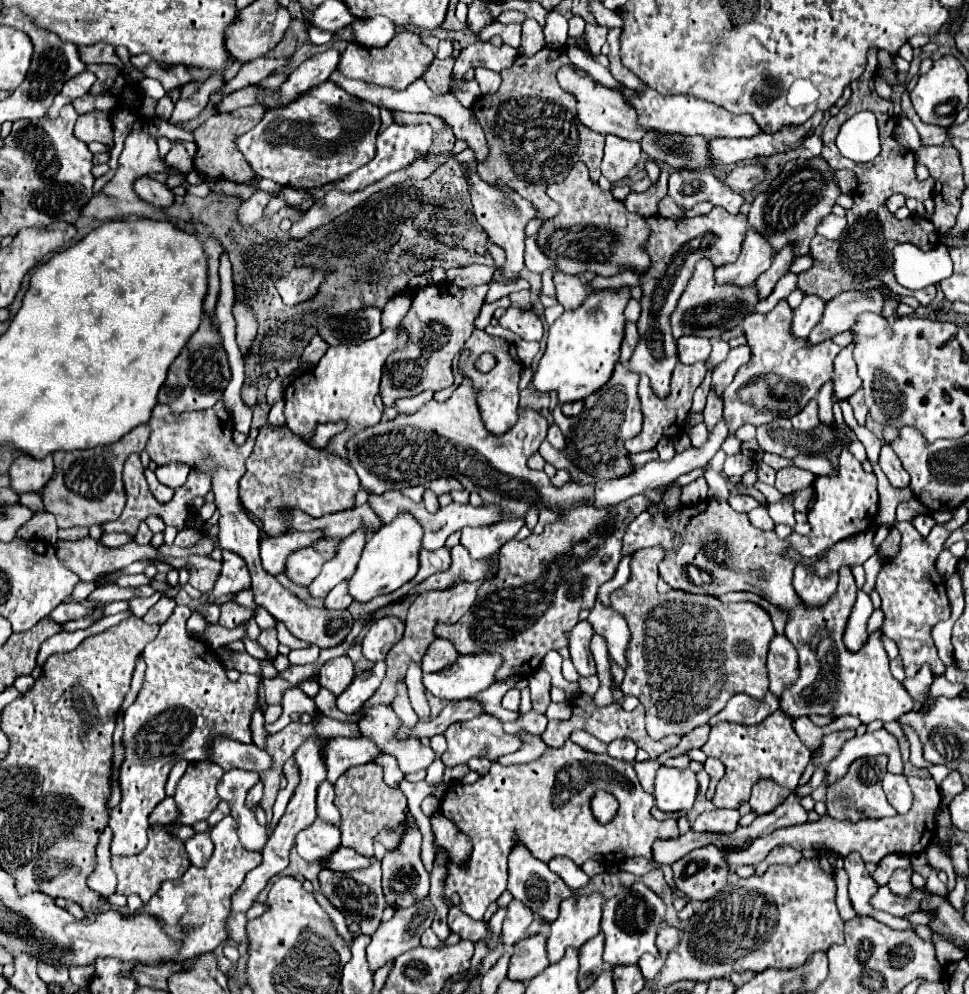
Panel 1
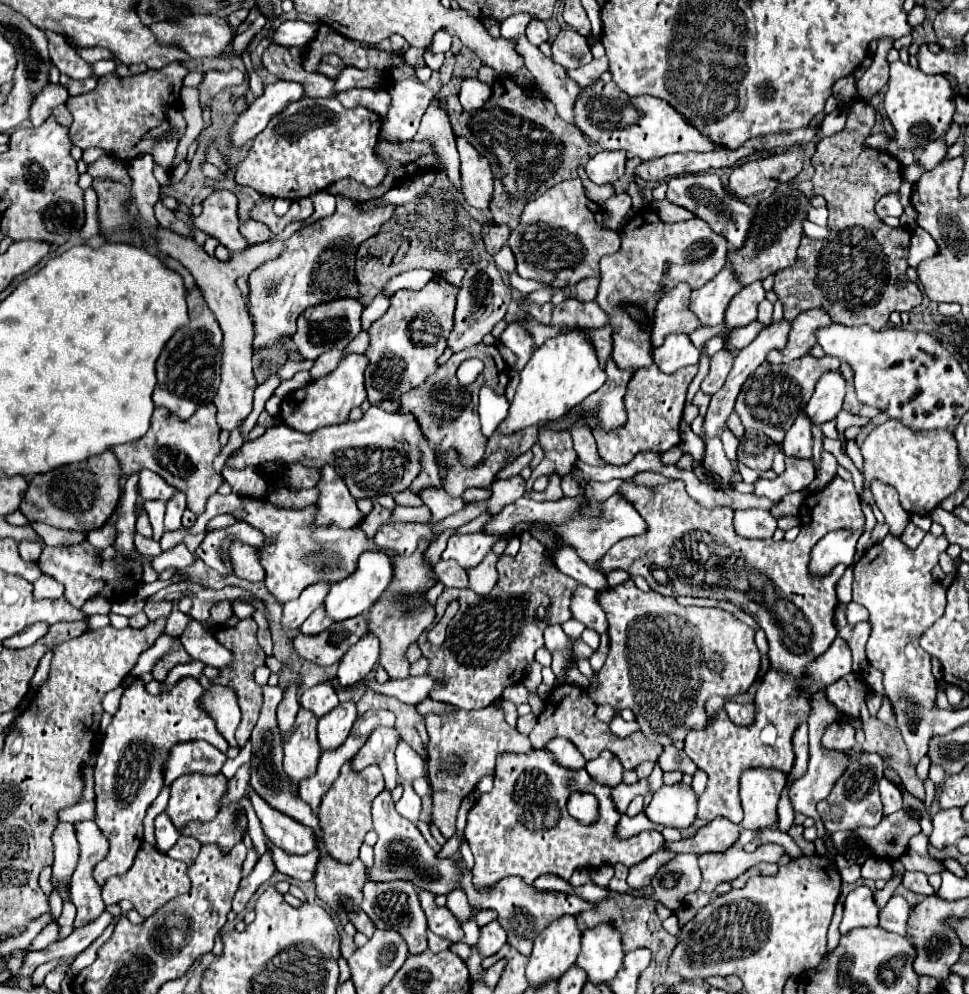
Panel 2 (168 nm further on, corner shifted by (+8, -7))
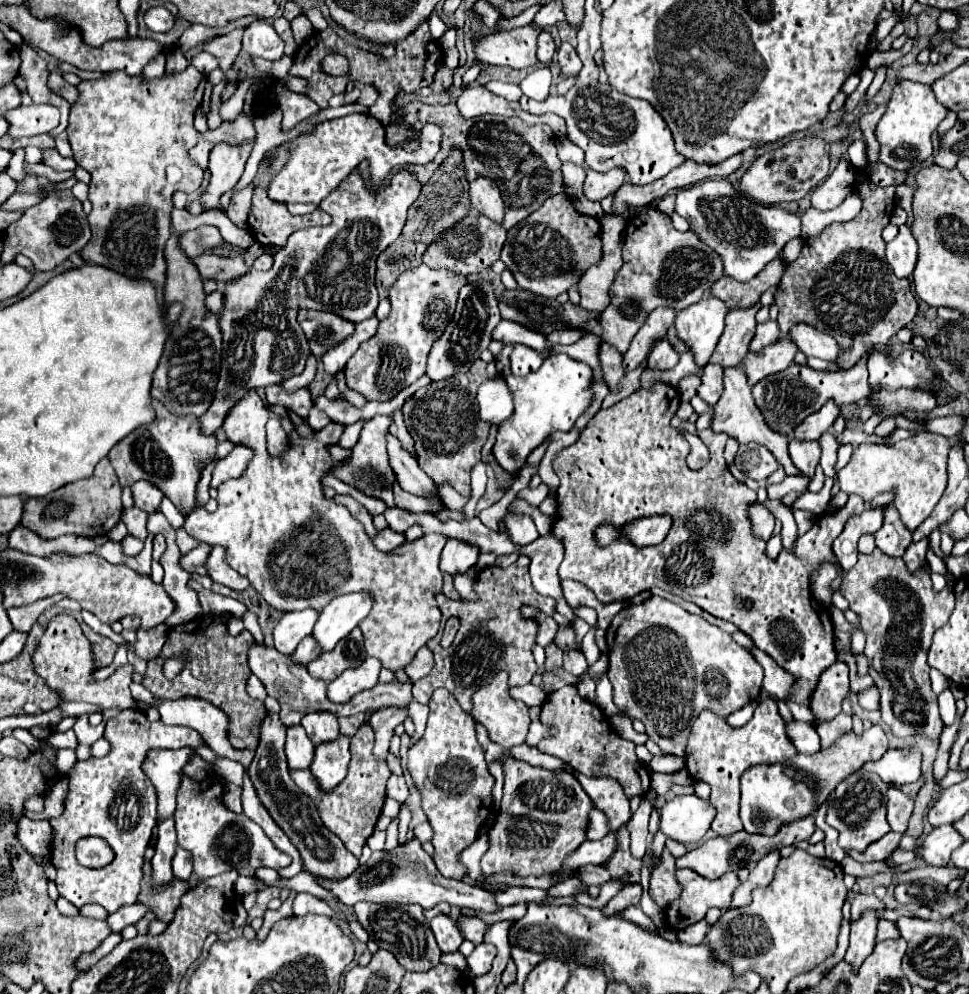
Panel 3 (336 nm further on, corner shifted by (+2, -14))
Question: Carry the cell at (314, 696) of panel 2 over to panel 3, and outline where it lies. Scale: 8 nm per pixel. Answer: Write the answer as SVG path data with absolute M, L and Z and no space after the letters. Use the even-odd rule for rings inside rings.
M324 712L306 714L302 718L302 726L314 746L334 742L338 738L338 718L332 714L324 714Z

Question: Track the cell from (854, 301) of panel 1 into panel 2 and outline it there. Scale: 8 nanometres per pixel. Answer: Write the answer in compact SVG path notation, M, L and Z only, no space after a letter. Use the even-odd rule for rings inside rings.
M810 309L810 311L800 313L792 323L788 345L780 351L770 351L766 361L778 365L778 363L790 363L790 361L806 355L816 343L818 329L830 327L832 323L834 323L832 317L824 309Z

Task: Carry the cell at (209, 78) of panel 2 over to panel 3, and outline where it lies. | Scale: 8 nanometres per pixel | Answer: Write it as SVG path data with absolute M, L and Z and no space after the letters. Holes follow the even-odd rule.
M244 28L234 29L226 36L220 36L220 38L214 38L210 42L206 42L204 48L202 48L204 52L218 58L218 64L220 64L224 74L231 69L238 52L240 52L243 33Z

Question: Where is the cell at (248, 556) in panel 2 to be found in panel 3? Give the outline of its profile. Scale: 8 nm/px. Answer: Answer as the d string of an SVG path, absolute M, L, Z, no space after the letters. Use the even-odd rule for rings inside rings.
M212 546L208 558L206 558L206 574L212 578L212 582L224 584L232 590L244 590L250 586L250 582L236 574L236 570L232 570L226 562L224 562L224 550L220 550L220 546Z

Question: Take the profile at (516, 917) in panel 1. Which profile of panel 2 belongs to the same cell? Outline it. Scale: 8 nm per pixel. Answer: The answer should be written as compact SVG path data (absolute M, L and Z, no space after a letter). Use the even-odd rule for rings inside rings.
M492 921L488 923L486 927L482 927L482 933L480 933L480 939L478 939L478 949L484 957L488 955L494 955L496 951L500 951L504 945L506 945L506 931L500 927L498 921Z

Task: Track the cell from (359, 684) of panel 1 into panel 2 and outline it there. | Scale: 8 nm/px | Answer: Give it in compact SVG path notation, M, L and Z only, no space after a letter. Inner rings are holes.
M346 701L334 707L318 721L318 741L322 749L334 749L342 745L356 721L356 703Z

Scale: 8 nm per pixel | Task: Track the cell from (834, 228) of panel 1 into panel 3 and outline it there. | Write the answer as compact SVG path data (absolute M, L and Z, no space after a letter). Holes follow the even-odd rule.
M704 180L696 186L678 190L676 212L688 220L690 230L710 246L724 264L724 274L738 280L752 280L768 262L780 256L788 240L800 236L800 218L778 206L764 206L734 190L724 180Z

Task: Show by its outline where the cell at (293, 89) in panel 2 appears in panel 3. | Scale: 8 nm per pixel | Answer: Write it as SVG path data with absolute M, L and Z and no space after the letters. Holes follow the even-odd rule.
M252 144L214 146L214 150L210 152L210 164L208 164L208 170L212 176L206 190L200 196L204 210L220 210L220 198L222 194L230 192L238 184L244 172L244 164L250 156L250 150L252 150Z

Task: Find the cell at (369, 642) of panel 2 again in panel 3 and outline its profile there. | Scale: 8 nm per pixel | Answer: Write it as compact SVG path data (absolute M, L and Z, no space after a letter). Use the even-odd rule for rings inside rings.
M366 658L358 668L344 670L334 682L328 684L328 700L336 704L346 704L358 692L374 688L378 684L380 668L380 660Z

